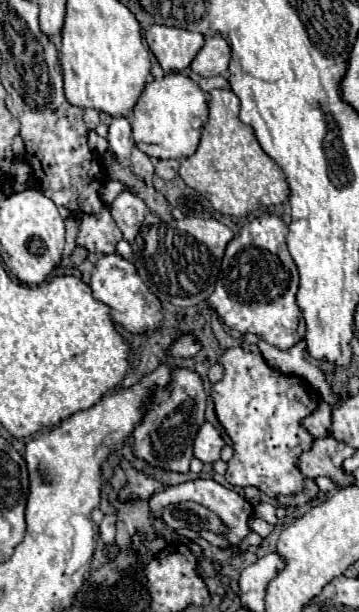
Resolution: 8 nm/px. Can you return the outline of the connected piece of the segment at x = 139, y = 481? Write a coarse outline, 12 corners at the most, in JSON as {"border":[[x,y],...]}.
{"border":[[121,460],[125,488],[117,494],[121,502],[149,500],[167,488],[163,482],[135,470]]}

